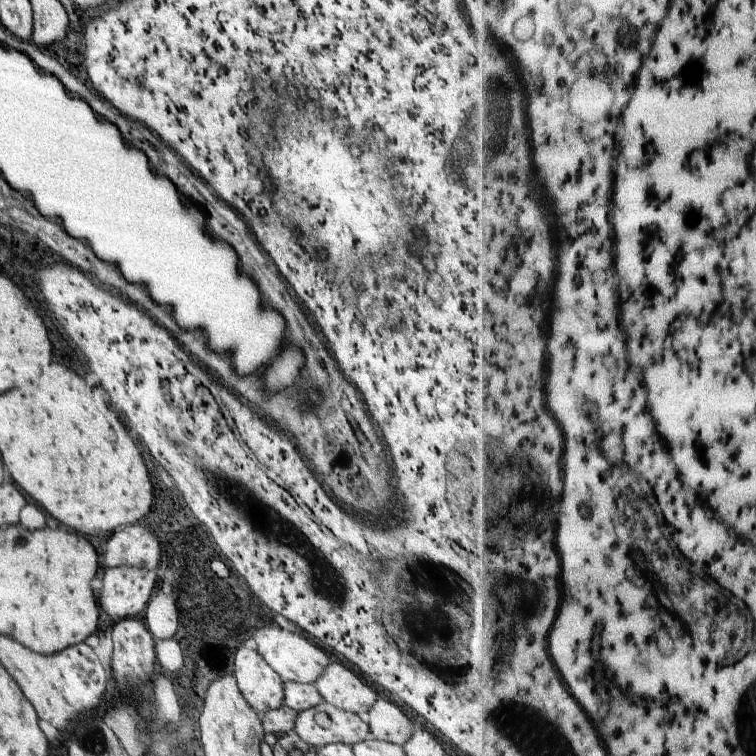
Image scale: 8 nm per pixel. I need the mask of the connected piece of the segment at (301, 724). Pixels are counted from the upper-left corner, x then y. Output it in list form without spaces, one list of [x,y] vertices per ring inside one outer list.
[[[326,701],[300,711],[294,729],[304,742],[316,748],[330,743],[353,745],[371,737],[363,716],[336,708]]]

